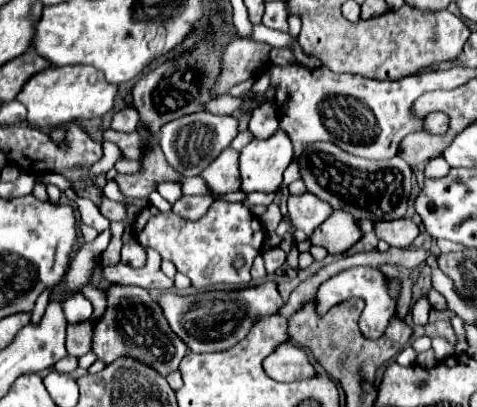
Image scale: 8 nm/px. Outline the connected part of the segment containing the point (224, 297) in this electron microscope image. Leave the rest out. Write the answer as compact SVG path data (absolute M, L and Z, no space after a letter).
M262 283L256 287L228 287L228 289L206 289L194 295L176 295L174 291L162 293L158 299L170 327L184 339L192 353L226 351L234 347L244 335L248 335L256 319L274 315L284 303L276 289L276 283Z

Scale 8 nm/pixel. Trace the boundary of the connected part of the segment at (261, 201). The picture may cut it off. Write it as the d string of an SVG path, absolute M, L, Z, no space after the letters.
M250 193L250 195L246 195L246 199L242 201L242 205L244 207L248 207L248 209L252 209L252 207L256 207L256 205L270 205L274 201L274 193Z

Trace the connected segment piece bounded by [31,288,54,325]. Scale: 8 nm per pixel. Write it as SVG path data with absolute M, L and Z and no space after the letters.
M54 288L46 289L46 291L43 291L38 299L36 300L36 303L34 305L33 310L31 311L31 323L36 325L40 322L41 318L44 315L45 309L48 305L49 295L54 290Z

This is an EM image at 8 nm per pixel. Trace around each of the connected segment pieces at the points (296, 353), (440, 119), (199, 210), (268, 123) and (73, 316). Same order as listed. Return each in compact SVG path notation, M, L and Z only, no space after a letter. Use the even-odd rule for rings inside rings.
M292 341L280 343L266 359L264 359L264 371L274 381L296 381L316 375L314 367L310 365L306 351Z
M434 111L422 123L424 123L426 133L444 133L448 129L448 115Z
M194 195L194 197L180 197L174 205L172 205L172 211L184 219L190 219L190 221L198 221L200 217L206 215L206 211L210 209L212 205L212 197L210 195Z
M260 105L252 111L252 119L248 123L248 131L252 131L254 139L268 139L278 131L278 111L276 105Z
M76 291L76 293L68 295L62 303L62 309L64 309L64 315L70 323L80 321L80 319L90 319L92 313L94 313L94 307L92 307L90 299L86 299L82 295L82 291Z

